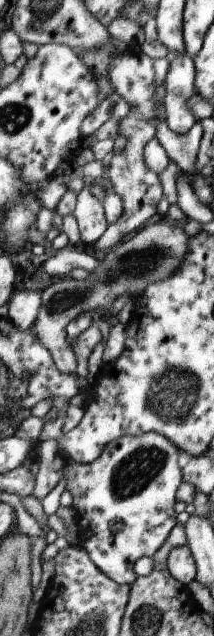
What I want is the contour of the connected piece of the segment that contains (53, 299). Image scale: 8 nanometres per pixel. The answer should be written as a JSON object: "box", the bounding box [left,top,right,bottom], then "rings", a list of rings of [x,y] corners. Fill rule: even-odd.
{"box":[32,218,187,375],"rings":[[[155,218],[135,234],[113,245],[98,267],[94,271],[90,269],[85,279],[59,277],[40,291],[41,304],[32,325],[32,333],[37,343],[48,350],[58,372],[74,375],[76,369],[74,354],[64,344],[64,329],[68,322],[80,312],[88,312],[95,317],[94,311],[98,307],[110,306],[115,297],[126,291],[131,291],[129,297],[133,300],[134,295],[142,293],[147,283],[168,277],[178,267],[183,255],[187,255],[187,237],[180,223]]]}

